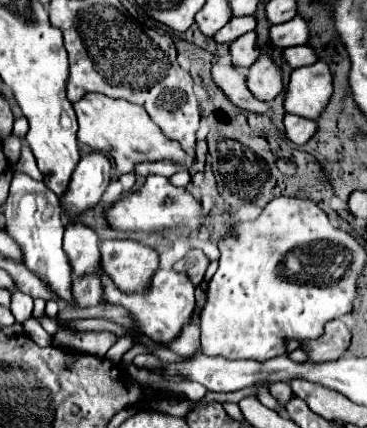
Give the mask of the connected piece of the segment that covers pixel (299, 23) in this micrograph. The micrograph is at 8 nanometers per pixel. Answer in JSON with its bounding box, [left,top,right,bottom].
[269,16,309,48]

